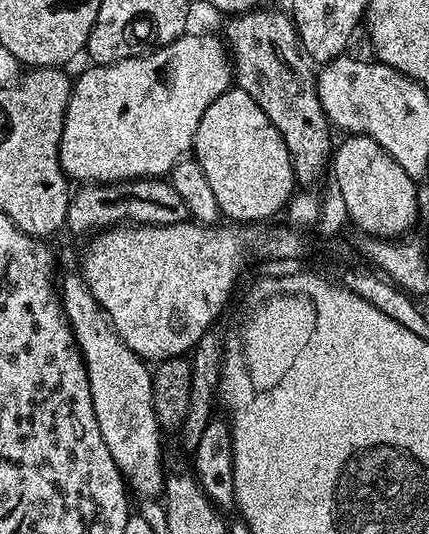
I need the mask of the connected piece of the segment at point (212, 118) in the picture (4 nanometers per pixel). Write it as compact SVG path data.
M238 87L217 95L217 99L209 103L205 115L201 115L201 123L197 123L193 160L201 167L201 171L205 171L205 179L209 179L209 187L213 187L220 214L231 223L263 223L266 217L275 217L278 213L280 216L286 210L287 202L297 192L293 163L289 159L285 139L281 139L281 131L269 123L269 115L257 107L255 100Z

